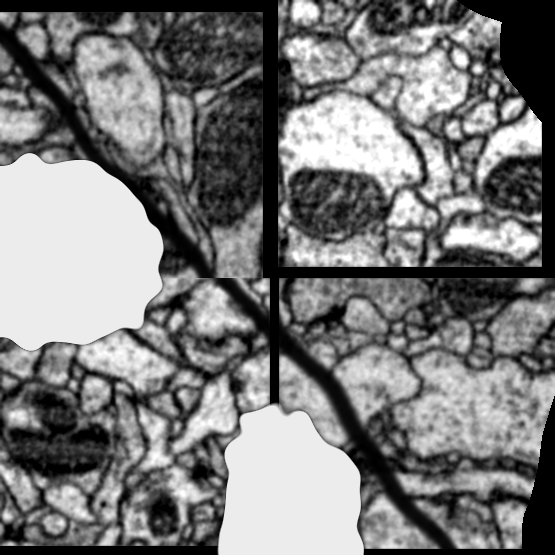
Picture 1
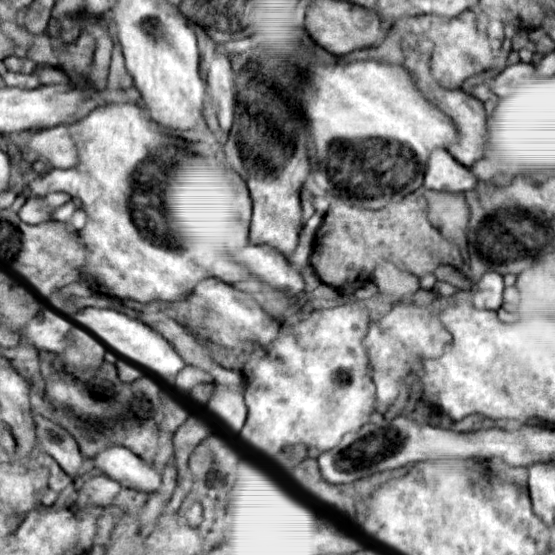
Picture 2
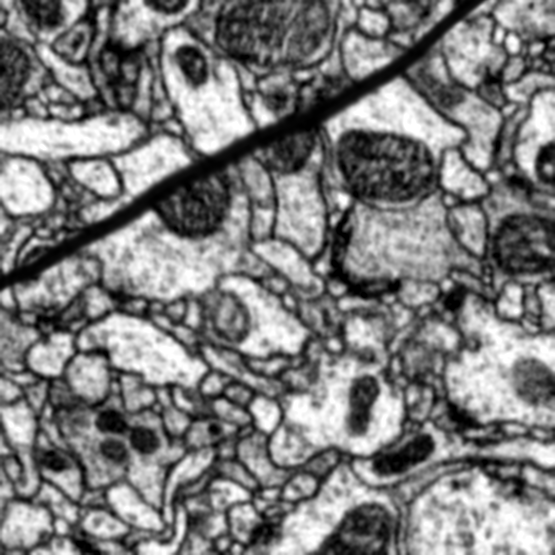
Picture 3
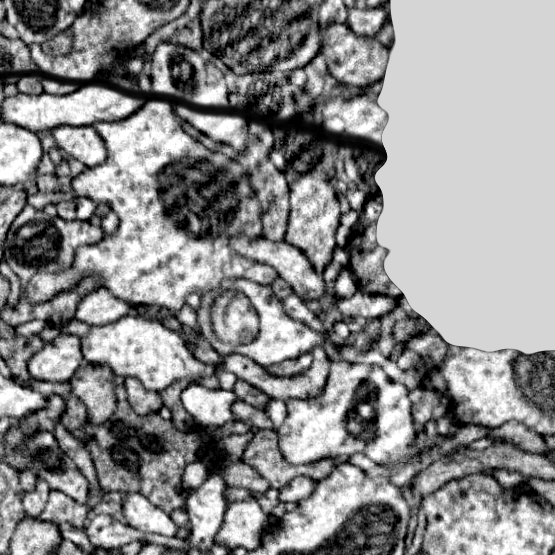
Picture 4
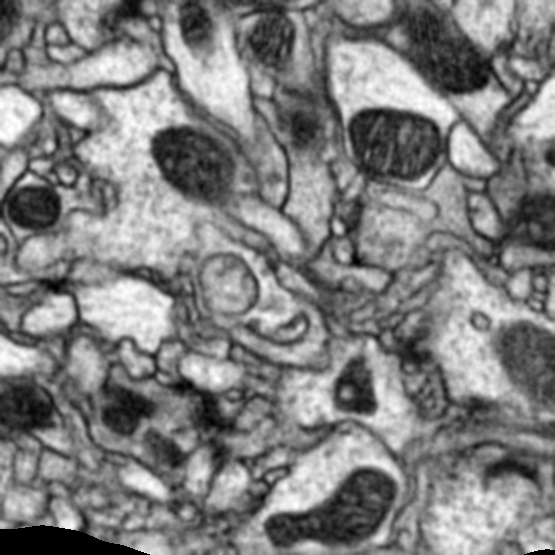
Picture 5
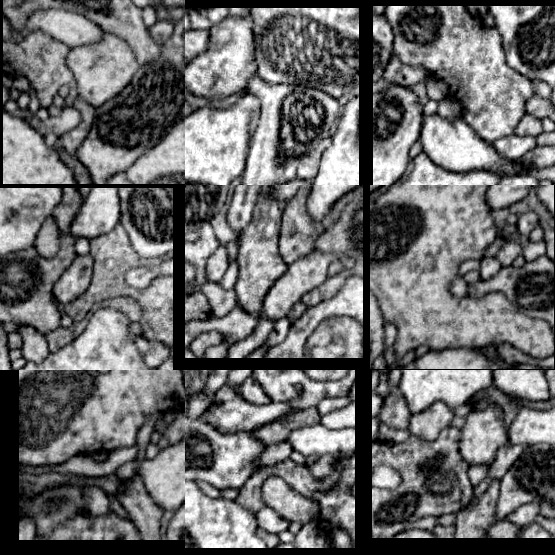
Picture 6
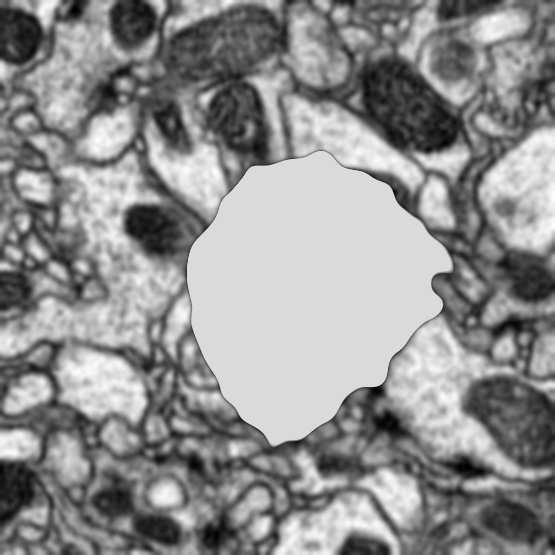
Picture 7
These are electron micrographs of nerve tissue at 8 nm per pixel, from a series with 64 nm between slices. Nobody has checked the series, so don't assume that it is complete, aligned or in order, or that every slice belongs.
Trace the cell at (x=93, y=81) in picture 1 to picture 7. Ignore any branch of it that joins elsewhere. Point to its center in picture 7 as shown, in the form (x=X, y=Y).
(x=176, y=152)

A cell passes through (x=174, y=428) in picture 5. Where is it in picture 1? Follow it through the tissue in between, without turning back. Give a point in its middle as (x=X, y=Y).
(x=40, y=424)

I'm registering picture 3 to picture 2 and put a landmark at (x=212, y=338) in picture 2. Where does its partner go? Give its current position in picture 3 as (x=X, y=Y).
(x=239, y=342)

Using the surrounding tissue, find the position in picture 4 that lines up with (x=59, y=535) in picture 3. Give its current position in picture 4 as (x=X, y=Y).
(x=67, y=542)

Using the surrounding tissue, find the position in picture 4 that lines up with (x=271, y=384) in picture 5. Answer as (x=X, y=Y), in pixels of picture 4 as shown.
(x=277, y=418)

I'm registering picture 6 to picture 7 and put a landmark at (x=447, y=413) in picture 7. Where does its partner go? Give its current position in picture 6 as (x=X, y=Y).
(x=120, y=397)

